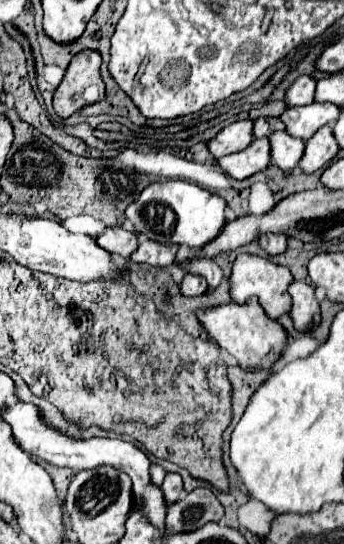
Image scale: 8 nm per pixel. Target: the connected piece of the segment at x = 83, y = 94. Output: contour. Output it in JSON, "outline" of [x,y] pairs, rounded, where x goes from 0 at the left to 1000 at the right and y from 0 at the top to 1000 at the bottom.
{"outline":[[[244,92],[209,107],[174,158],[157,169],[157,202],[174,217],[192,221],[233,199],[302,180],[291,114],[297,107],[273,92]]]}

